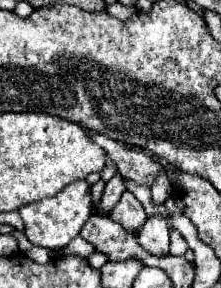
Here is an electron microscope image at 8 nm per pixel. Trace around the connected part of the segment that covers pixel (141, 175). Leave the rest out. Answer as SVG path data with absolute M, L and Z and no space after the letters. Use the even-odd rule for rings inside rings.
M90 131L90 139L94 143L98 143L98 147L102 147L106 151L106 155L112 157L120 175L124 179L134 181L136 185L152 185L158 171L162 169L162 165L158 161L154 161L150 155L146 155L142 149L124 145L120 141L114 141L106 135L92 133L92 131Z

